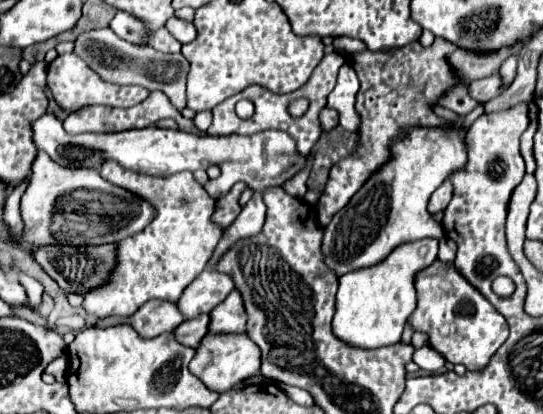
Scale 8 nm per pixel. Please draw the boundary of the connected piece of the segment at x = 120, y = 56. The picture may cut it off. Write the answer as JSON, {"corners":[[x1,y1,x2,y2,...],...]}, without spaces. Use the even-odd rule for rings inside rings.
{"corners":[[111,28,83,32,75,42,75,54,81,56,105,82,111,84,137,84,147,90,163,92,171,104,181,112,187,106,185,78,189,64,183,54,163,54,147,46,135,46,121,40]]}

